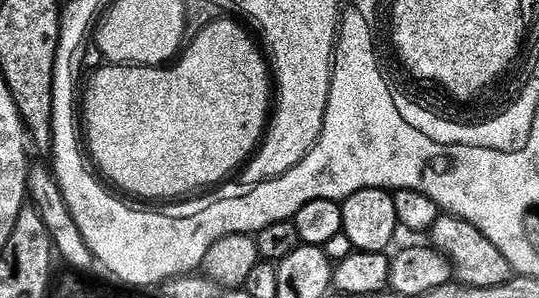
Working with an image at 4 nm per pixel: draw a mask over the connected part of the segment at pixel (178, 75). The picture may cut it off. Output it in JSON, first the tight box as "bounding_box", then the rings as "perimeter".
{"bounding_box":[80,18,272,201],"perimeter":[[[222,18],[226,19],[218,19],[215,23],[208,24],[195,37],[194,44],[190,48],[187,46],[177,56],[173,65],[158,67],[102,65],[102,68],[91,77],[90,84],[87,87],[85,84],[84,98],[80,103],[80,115],[84,120],[84,143],[88,148],[89,158],[92,160],[93,166],[100,172],[100,175],[100,170],[102,170],[103,176],[101,175],[101,178],[103,180],[111,179],[119,187],[119,189],[117,188],[119,192],[127,191],[128,194],[139,195],[142,199],[177,201],[227,182],[257,152],[264,138],[264,132],[268,127],[268,116],[272,111],[272,71],[269,66],[266,68],[266,63],[268,65],[267,56],[265,54],[262,56],[258,52],[257,45],[250,40],[251,32],[241,22],[235,21],[233,18]]]}

